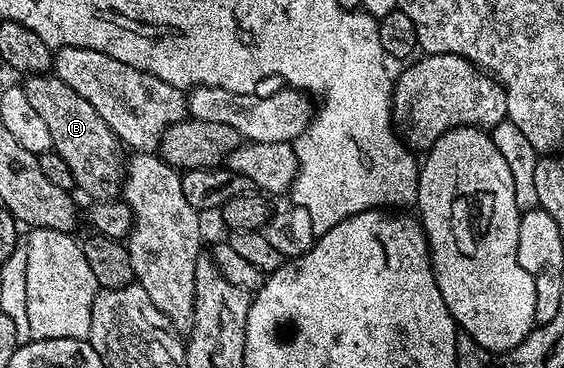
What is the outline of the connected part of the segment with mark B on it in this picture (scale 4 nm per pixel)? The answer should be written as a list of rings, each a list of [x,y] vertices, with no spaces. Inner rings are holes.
[[[54,74],[29,76],[22,81],[22,88],[38,116],[46,123],[51,135],[52,149],[65,158],[69,170],[73,170],[75,188],[91,196],[92,201],[113,200],[120,195],[125,179],[125,155],[119,139],[109,130],[105,118]]]

